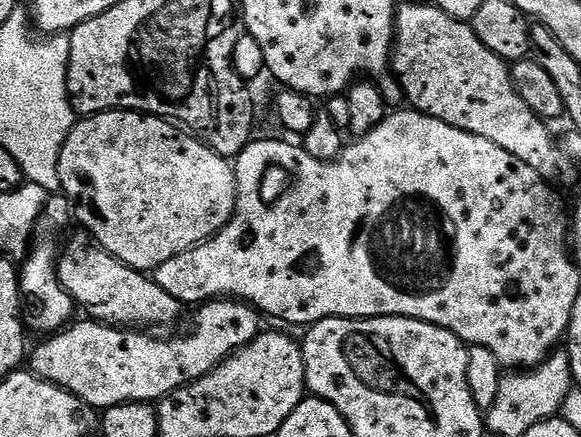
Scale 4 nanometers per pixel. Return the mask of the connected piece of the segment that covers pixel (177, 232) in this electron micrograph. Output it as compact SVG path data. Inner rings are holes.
M106 110L102 114L92 114L75 121L72 132L58 157L58 175L62 185L61 193L70 199L77 221L79 218L83 228L86 229L83 231L98 245L103 246L108 253L119 258L124 265L143 272L153 272L160 264L164 264L164 260L172 260L172 256L180 256L180 252L190 250L202 242L207 242L209 238L214 237L218 231L228 225L230 217L234 214L236 184L234 183L233 165L227 159L221 158L205 142L183 132L167 119L155 118L153 114L139 114L136 110Z

